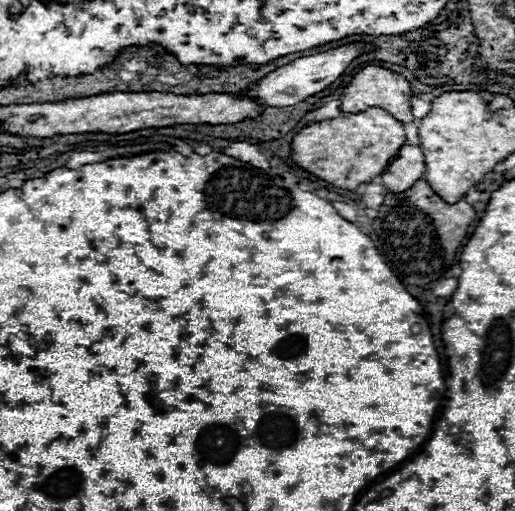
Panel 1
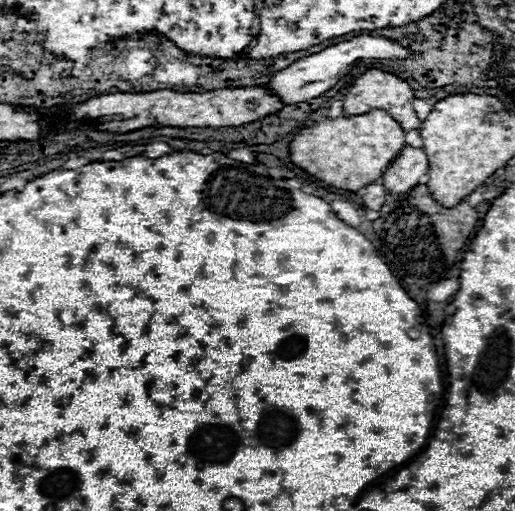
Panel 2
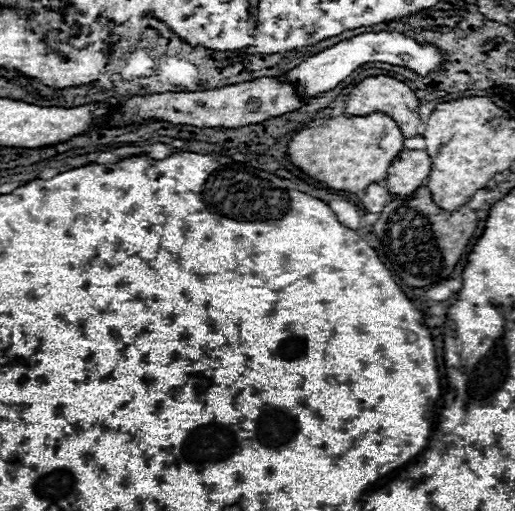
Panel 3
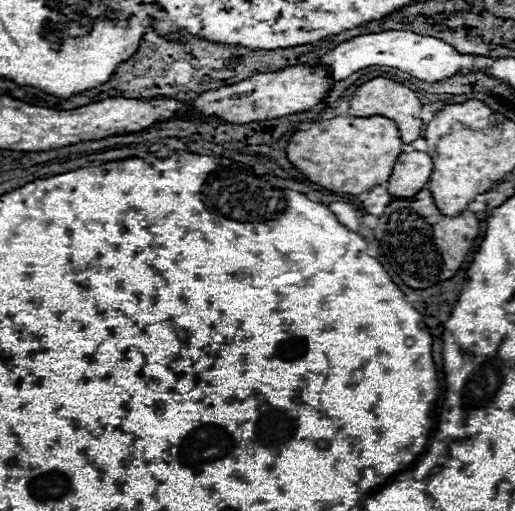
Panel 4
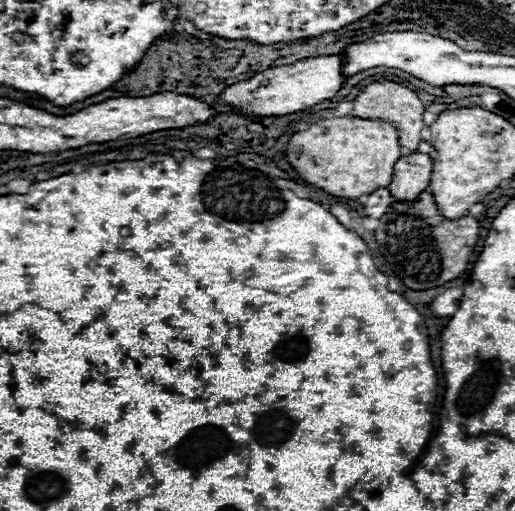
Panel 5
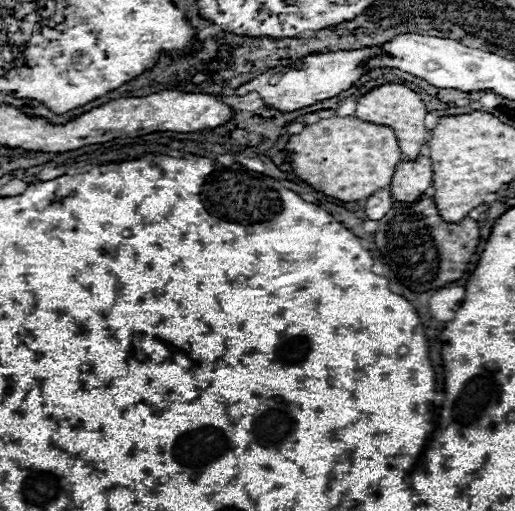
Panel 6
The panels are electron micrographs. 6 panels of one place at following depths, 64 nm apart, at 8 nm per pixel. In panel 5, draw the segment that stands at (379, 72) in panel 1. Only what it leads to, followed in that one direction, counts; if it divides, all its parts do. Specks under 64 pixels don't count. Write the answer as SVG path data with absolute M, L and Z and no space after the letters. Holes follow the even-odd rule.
M372 82L368 84L364 90L360 90L360 94L354 98L354 108L350 112L352 116L358 116L358 118L374 118L374 120L384 120L384 122L390 122L396 126L398 130L398 138L400 138L400 144L410 148L412 152L416 152L416 146L418 142L422 140L420 132L424 128L422 124L422 114L424 114L424 104L422 100L416 96L416 92L408 90L406 86L402 84L396 84L396 82Z

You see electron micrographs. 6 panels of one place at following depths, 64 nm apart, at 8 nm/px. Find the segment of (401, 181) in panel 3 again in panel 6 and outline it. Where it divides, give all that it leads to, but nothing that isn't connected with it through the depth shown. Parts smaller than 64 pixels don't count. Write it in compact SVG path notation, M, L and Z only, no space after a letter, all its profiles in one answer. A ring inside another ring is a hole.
M428 156L402 160L396 164L390 194L396 202L414 202L432 186L432 162Z

